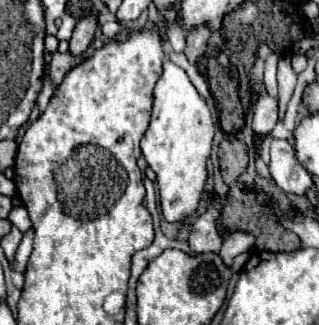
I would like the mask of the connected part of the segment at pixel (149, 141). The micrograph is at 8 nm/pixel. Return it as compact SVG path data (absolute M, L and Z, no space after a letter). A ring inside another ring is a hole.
M165 61L163 75L155 85L153 115L149 129L141 139L141 149L145 161L157 175L161 209L169 223L181 223L197 211L207 185L207 161L213 135L215 123L207 103L201 99L187 73L175 63Z

